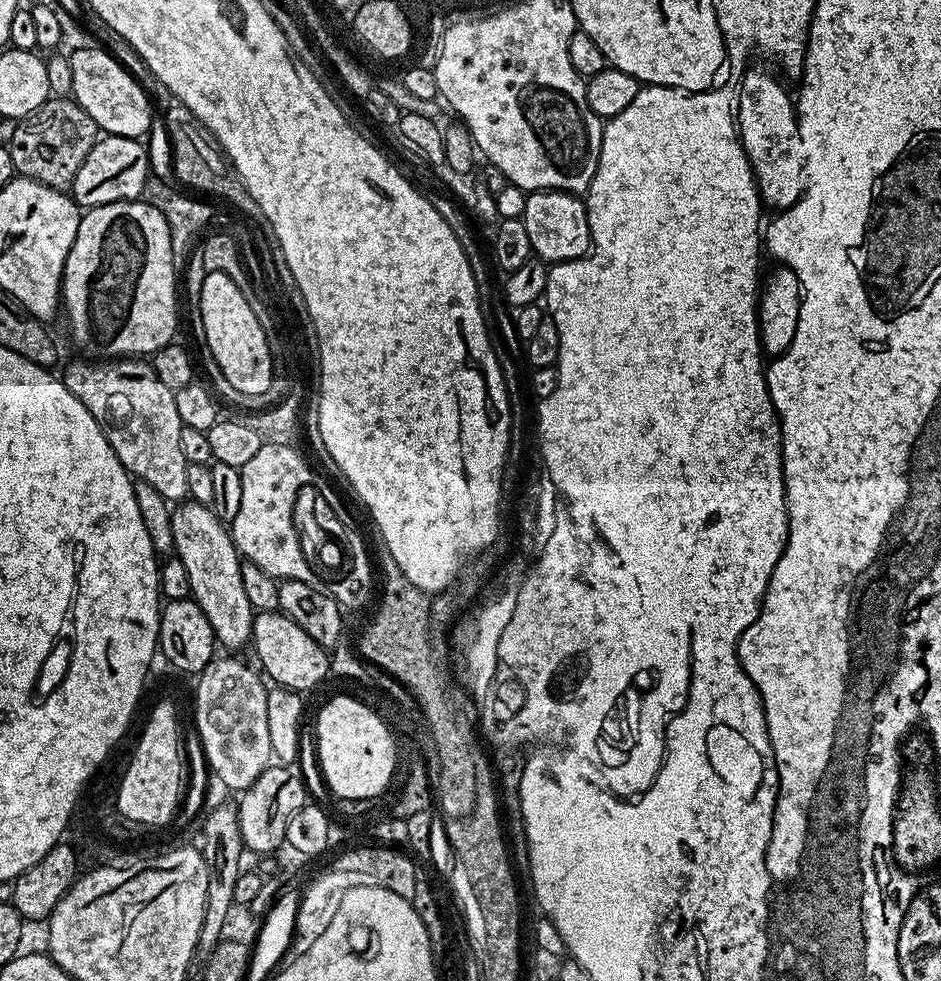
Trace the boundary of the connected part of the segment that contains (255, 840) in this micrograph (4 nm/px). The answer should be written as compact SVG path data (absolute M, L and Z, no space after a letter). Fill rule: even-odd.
M270 764L268 768L251 784L248 789L241 793L240 804L237 803L236 809L239 814L239 832L243 838L245 847L257 854L272 854L280 844L285 843L286 826L290 818L307 803L306 788L303 780L296 774L291 774L292 770L287 765Z

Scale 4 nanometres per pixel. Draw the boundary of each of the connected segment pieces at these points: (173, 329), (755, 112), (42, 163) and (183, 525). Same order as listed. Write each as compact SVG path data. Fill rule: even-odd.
M143 199L123 200L113 204L103 204L97 208L87 209L80 217L78 234L74 238L74 246L66 258L64 282L62 285L62 312L68 315L68 324L72 327L72 340L76 343L77 353L88 358L148 358L153 352L173 343L178 332L178 296L176 300L176 272L178 266L172 260L170 246L170 226L166 218L162 218L159 208Z
M752 68L744 76L740 88L744 93L738 96L734 108L736 127L740 133L740 144L748 156L752 175L756 178L756 187L760 189L760 203L765 209L783 210L793 208L800 200L806 187L806 169L809 149L800 133L800 118L794 103L794 96L784 89L784 84L772 72L764 68Z
M50 98L17 124L20 125L13 130L12 140L7 141L17 173L51 188L71 189L78 166L86 162L86 154L90 154L98 139L94 118L75 99Z
M180 502L171 509L174 554L186 565L190 578L191 599L210 618L217 645L224 650L236 650L252 638L254 609L242 587L240 565L242 557L232 541L225 521L216 517L207 504Z

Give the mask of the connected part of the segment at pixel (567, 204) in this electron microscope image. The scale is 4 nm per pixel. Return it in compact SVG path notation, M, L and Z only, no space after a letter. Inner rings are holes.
M529 192L522 219L526 234L530 234L530 246L535 259L551 266L589 255L592 231L588 225L585 201L579 195L571 192Z

